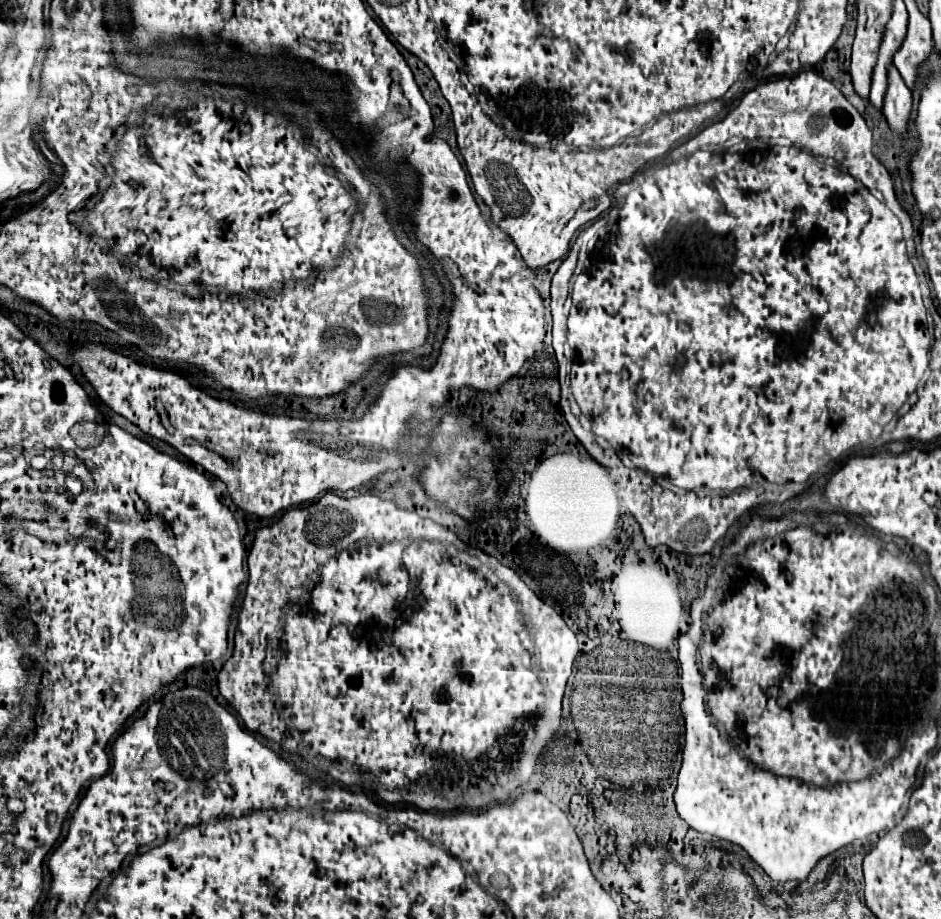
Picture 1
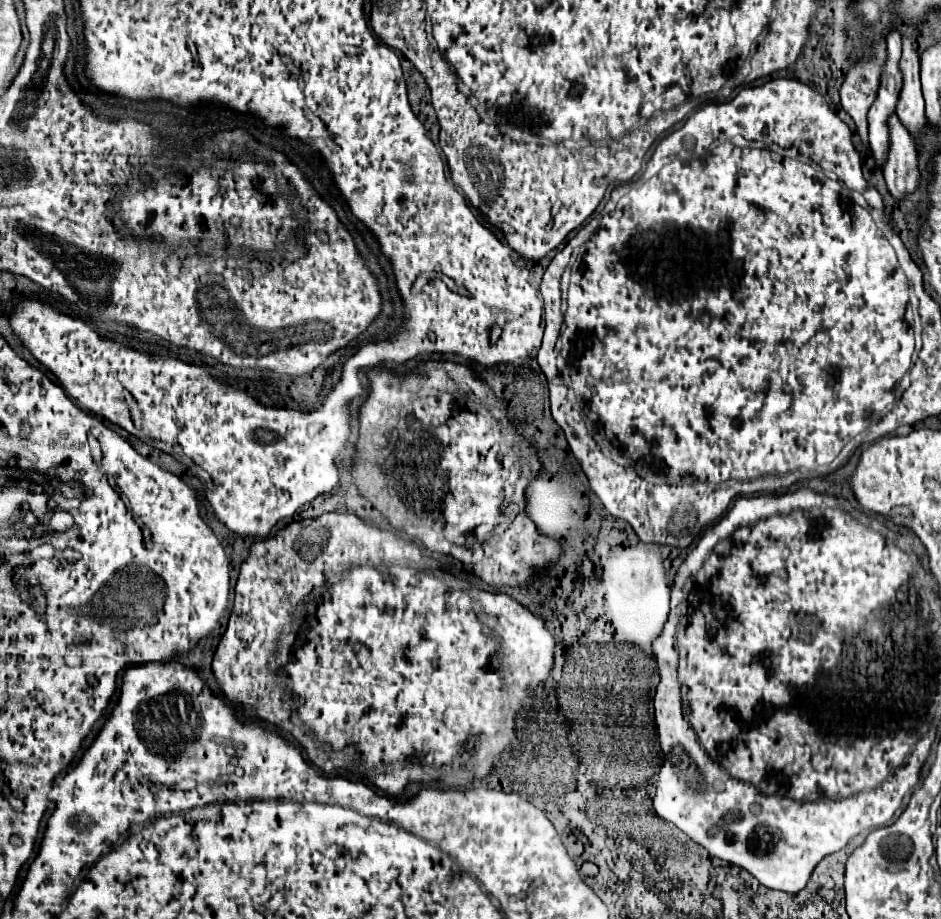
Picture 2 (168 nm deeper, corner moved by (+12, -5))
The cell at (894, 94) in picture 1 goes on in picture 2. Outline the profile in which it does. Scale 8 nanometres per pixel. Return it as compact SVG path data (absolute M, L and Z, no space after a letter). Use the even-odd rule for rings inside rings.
M898 116L888 120L890 128L890 152L884 166L884 180L894 200L902 200L912 194L920 184L918 154L908 130L902 126Z

